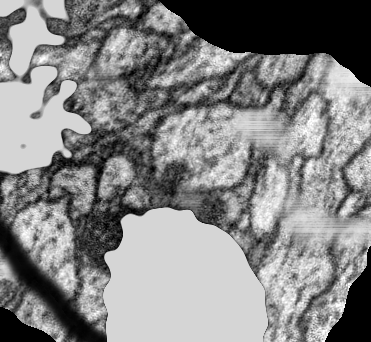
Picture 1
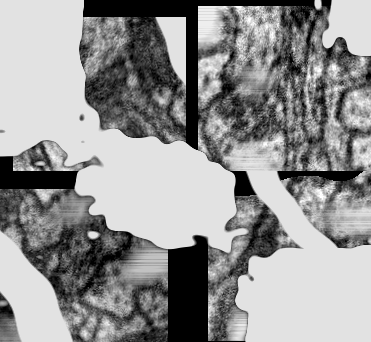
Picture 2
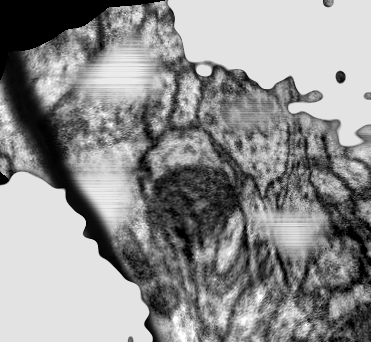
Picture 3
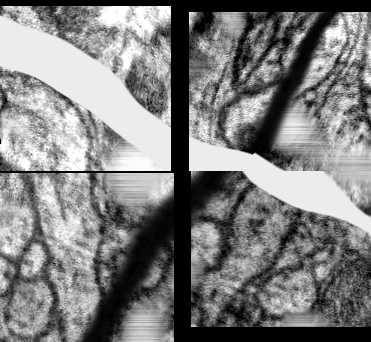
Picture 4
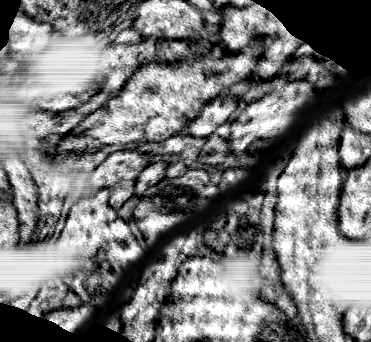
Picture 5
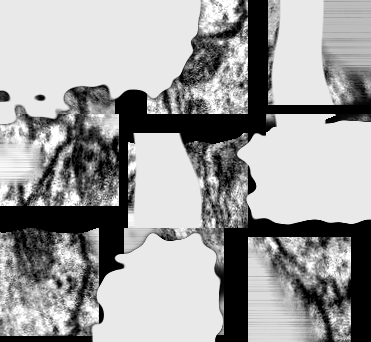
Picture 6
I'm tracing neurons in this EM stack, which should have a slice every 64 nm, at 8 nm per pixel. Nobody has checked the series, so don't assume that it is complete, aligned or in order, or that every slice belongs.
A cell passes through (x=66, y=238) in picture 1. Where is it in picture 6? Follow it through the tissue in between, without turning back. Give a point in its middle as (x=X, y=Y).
(x=83, y=174)

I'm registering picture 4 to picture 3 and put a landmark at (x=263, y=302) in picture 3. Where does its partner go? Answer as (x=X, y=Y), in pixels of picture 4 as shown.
(x=267, y=216)

